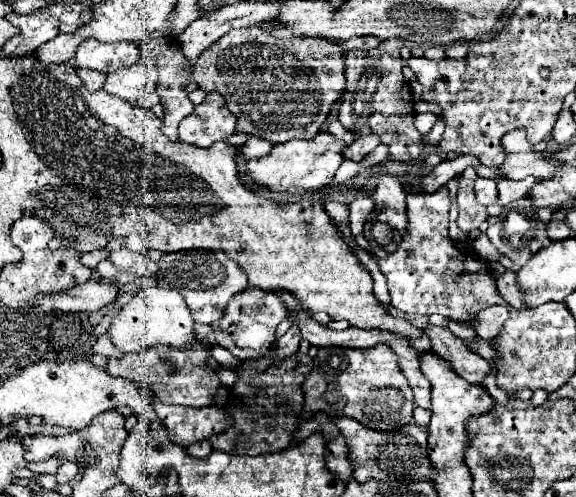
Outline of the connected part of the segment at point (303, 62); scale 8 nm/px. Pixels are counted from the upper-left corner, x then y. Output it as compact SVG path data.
M250 26L224 34L204 50L192 68L192 78L204 92L218 92L238 118L236 132L280 144L292 138L314 138L332 106L346 92L344 50L332 40L280 40L268 28Z

